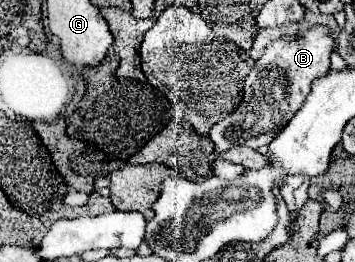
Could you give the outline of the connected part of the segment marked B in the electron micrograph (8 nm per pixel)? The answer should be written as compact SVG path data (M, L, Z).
M312 25L296 37L270 41L261 58L256 59L254 69L244 83L242 105L210 129L208 137L212 139L216 151L228 151L234 145L248 145L252 149L268 145L274 135L286 126L290 115L302 107L306 95L310 93L312 81L330 69L330 53L336 49L336 41L326 25Z

